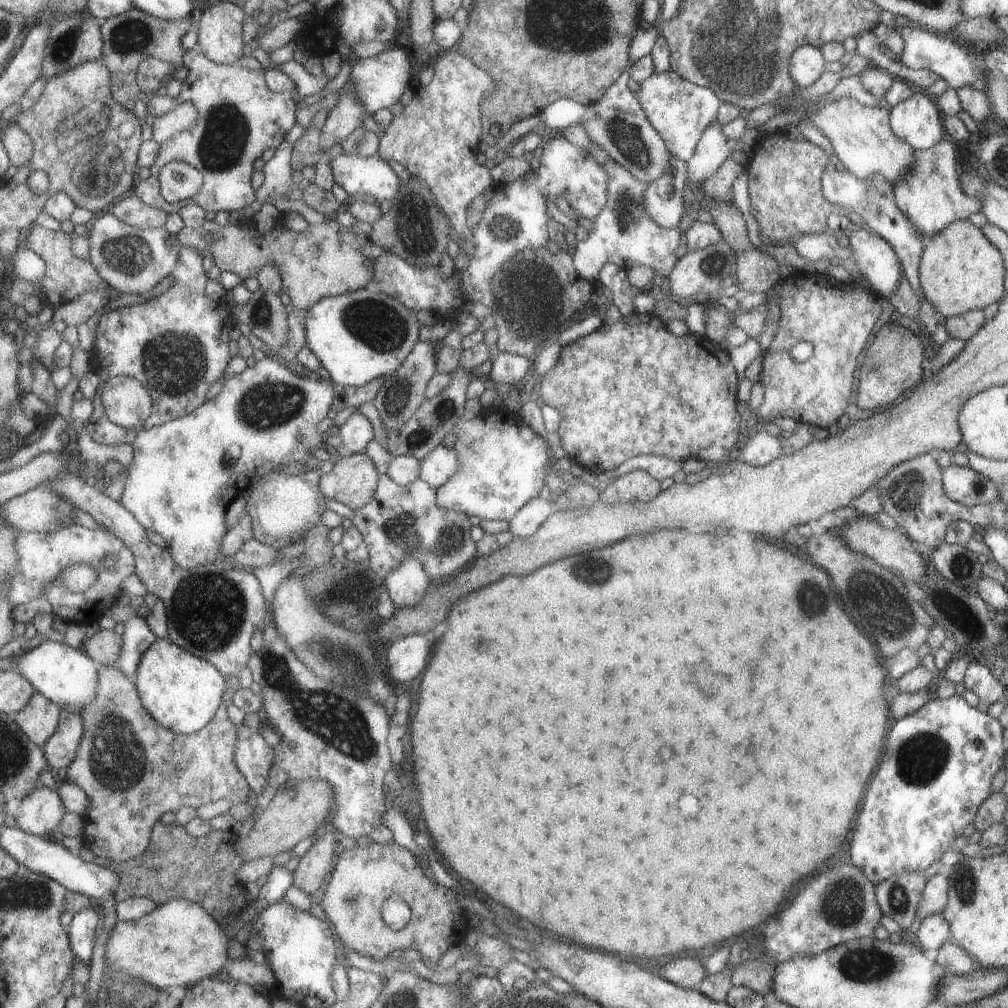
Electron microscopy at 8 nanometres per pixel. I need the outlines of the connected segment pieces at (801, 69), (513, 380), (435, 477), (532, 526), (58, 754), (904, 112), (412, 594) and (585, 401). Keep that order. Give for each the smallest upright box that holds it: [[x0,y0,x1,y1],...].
[[788,45,825,88],[486,352,532,389],[421,445,459,488],[508,495,553,537],[43,710,84,774],[888,90,946,150],[384,557,434,609],[533,312,740,475]]

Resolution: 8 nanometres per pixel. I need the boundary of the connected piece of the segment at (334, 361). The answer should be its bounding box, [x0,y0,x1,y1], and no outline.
[305,286,419,386]

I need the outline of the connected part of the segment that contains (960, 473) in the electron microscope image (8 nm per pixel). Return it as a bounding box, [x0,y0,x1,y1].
[941,465,999,506]

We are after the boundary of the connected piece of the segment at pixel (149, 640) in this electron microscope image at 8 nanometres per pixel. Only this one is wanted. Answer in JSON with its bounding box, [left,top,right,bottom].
[114,605,158,680]

